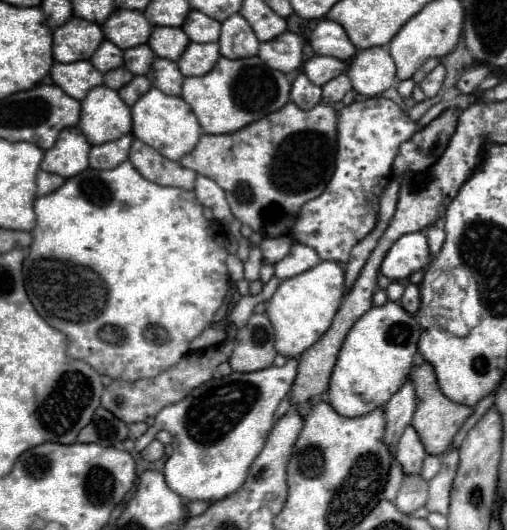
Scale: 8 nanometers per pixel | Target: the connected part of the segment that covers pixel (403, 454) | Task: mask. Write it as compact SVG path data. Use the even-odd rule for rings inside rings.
M408 426L396 446L396 458L402 464L402 470L406 474L418 474L422 468L422 462L426 458L426 450L418 438L418 432Z

